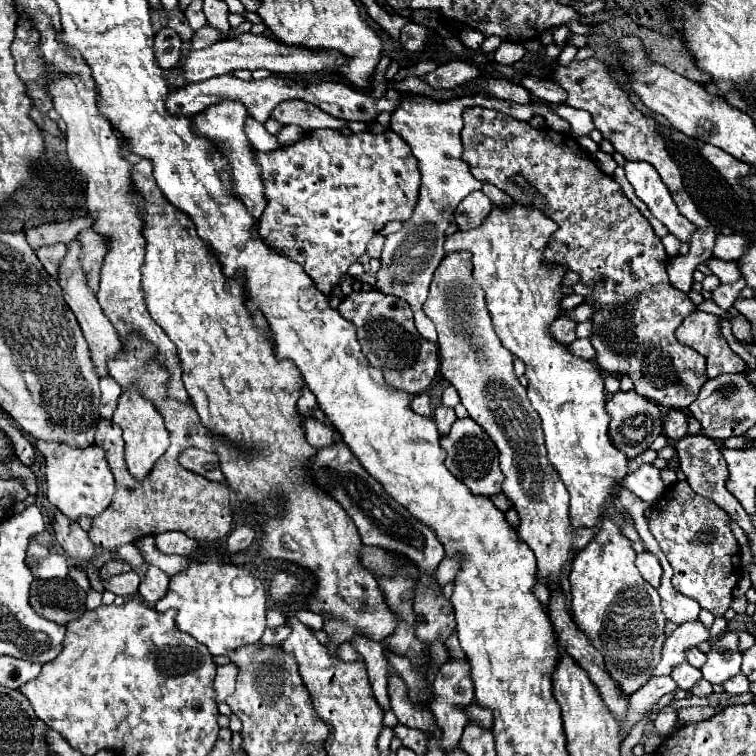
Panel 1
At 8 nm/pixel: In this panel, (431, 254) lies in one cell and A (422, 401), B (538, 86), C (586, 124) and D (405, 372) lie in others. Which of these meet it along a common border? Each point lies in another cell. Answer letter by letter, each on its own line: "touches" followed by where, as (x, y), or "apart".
A: apart
B: touches (542, 102)
C: touches (562, 118)
D: touches (411, 311)

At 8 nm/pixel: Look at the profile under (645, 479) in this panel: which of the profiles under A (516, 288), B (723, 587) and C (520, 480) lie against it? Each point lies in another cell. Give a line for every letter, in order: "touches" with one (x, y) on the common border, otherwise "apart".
A: touches (621, 478)
B: touches (660, 497)
C: apart

